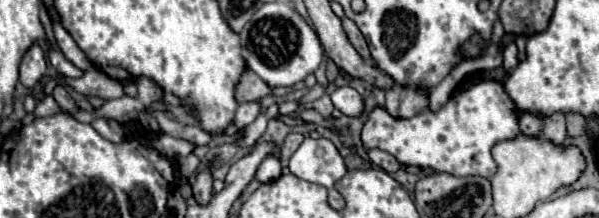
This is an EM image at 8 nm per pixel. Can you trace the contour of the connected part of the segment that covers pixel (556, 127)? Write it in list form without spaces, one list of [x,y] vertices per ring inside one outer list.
[[[555,113],[544,117],[543,134],[545,138],[555,142],[555,144],[564,144],[567,135],[565,116]]]

